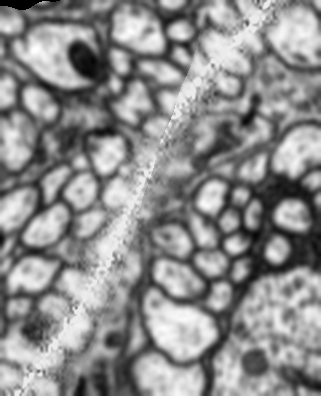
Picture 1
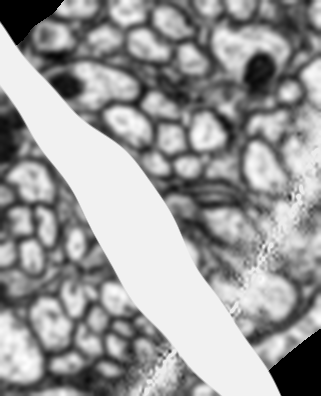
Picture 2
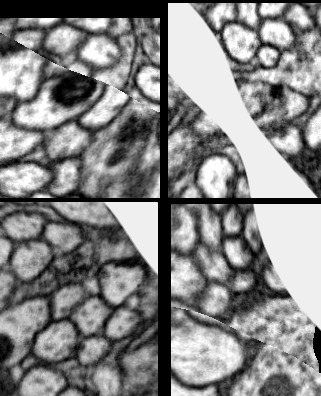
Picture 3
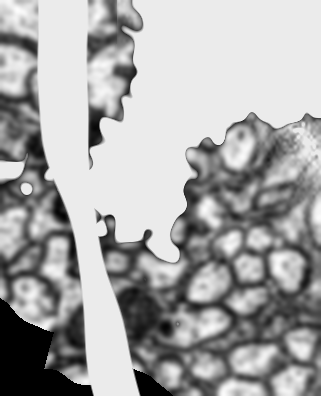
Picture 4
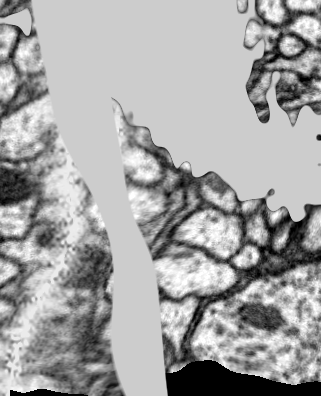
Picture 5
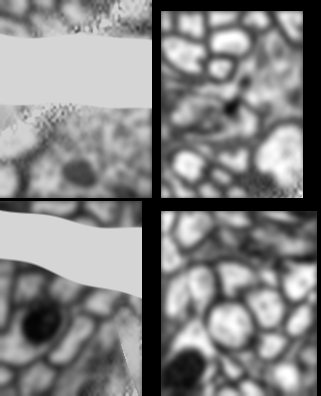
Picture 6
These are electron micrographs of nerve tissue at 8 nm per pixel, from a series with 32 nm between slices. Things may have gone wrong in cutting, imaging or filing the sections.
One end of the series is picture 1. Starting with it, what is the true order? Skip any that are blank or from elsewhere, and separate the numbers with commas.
1, 6, 3, 2, 4, 5

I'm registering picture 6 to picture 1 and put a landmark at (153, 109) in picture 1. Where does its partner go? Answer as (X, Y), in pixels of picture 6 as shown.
(169, 28)

